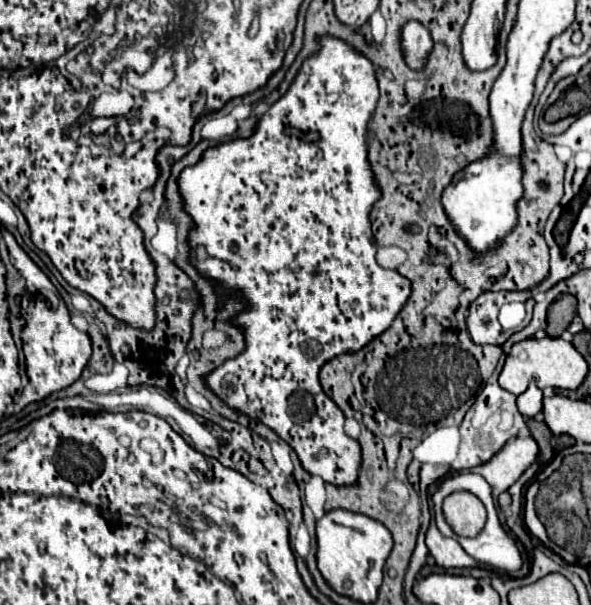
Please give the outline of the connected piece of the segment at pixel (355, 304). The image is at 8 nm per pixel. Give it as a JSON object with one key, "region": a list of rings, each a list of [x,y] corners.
{"region":[[[325,34],[319,38],[319,52],[315,56],[305,58],[305,62],[301,64],[289,90],[271,106],[271,110],[267,114],[259,116],[255,130],[249,138],[235,138],[231,142],[217,144],[217,146],[205,150],[201,160],[193,166],[187,166],[177,178],[179,194],[183,200],[183,210],[193,220],[193,228],[189,230],[189,260],[191,260],[191,264],[195,266],[195,270],[203,278],[217,280],[215,290],[219,292],[219,296],[225,296],[227,292],[231,292],[231,294],[241,292],[243,300],[247,302],[247,306],[229,320],[229,322],[235,322],[235,326],[245,332],[245,350],[239,356],[225,360],[217,370],[213,370],[207,376],[207,386],[231,408],[235,408],[235,410],[263,422],[271,430],[275,430],[297,452],[303,468],[309,474],[317,474],[325,482],[335,484],[335,486],[349,486],[349,484],[357,482],[357,474],[359,474],[359,466],[361,466],[361,446],[357,440],[353,440],[345,434],[345,430],[343,430],[345,416],[339,410],[339,406],[323,392],[323,388],[319,384],[319,370],[331,358],[345,354],[345,352],[357,352],[357,350],[365,348],[373,338],[383,334],[391,326],[391,322],[395,320],[399,310],[405,306],[407,298],[411,296],[411,282],[395,270],[381,268],[375,260],[377,246],[375,246],[375,238],[371,232],[369,214],[371,214],[373,204],[381,198],[381,188],[377,186],[375,174],[373,174],[369,160],[367,160],[367,124],[373,116],[377,100],[379,100],[379,86],[377,86],[373,62],[365,54],[357,52],[345,40]]]}

